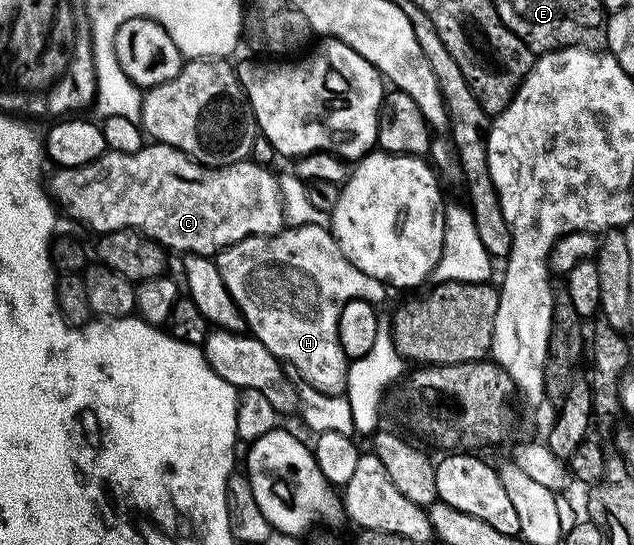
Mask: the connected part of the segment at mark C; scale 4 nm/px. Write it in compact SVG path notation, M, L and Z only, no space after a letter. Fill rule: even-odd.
M146 144L136 154L106 152L92 162L56 168L52 186L50 182L50 194L63 213L65 210L70 217L85 222L90 229L97 230L97 235L114 230L138 230L169 251L184 250L185 255L212 256L249 238L271 236L285 229L279 177L252 161L236 162L233 166L204 166L172 146Z

